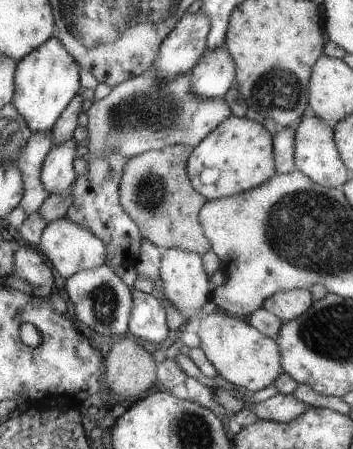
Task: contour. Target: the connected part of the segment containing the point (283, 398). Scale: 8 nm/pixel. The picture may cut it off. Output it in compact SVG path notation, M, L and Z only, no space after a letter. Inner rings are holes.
M285 394L276 395L263 402L246 402L244 407L254 412L260 420L282 423L296 420L297 417L300 417L309 408L308 405L298 401L291 394L288 396Z

